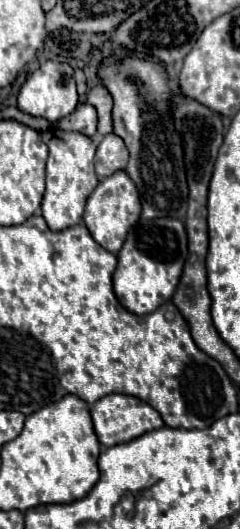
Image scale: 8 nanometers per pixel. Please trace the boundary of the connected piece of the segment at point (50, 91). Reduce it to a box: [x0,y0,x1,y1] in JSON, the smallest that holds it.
[17,60,79,122]

